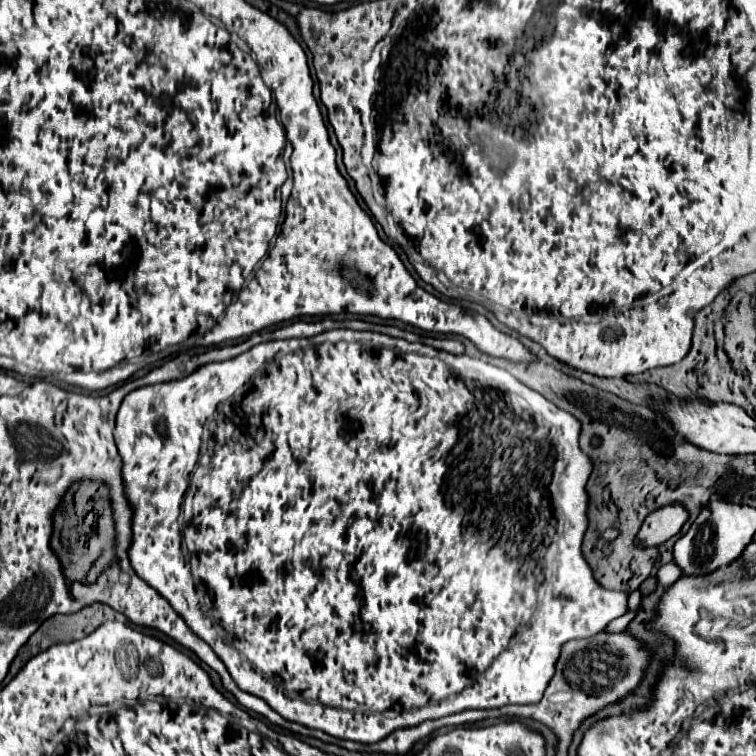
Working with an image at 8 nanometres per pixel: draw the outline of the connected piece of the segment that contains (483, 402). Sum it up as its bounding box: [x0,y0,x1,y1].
[114,329,628,743]

